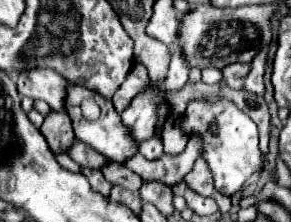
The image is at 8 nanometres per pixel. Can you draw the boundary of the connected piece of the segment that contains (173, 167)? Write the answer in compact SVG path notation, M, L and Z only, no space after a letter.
M192 138L186 146L186 150L174 158L170 156L162 156L160 160L146 160L142 154L134 154L128 160L124 160L124 166L130 166L132 172L136 172L138 176L142 176L144 180L158 180L166 186L174 186L176 182L184 180L184 176L192 170L196 158L200 156L200 140Z

